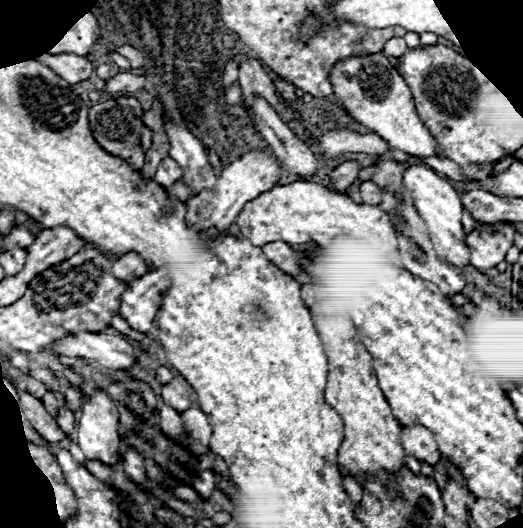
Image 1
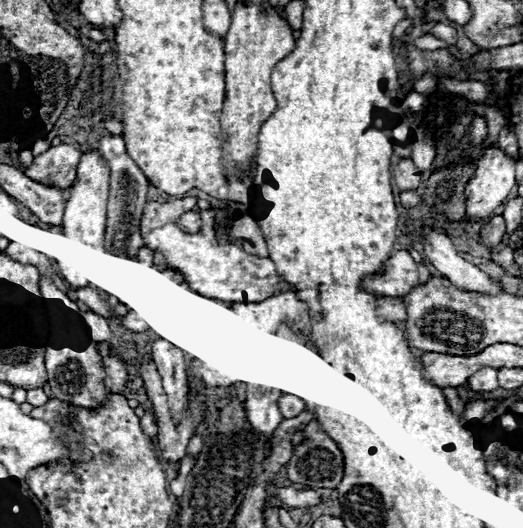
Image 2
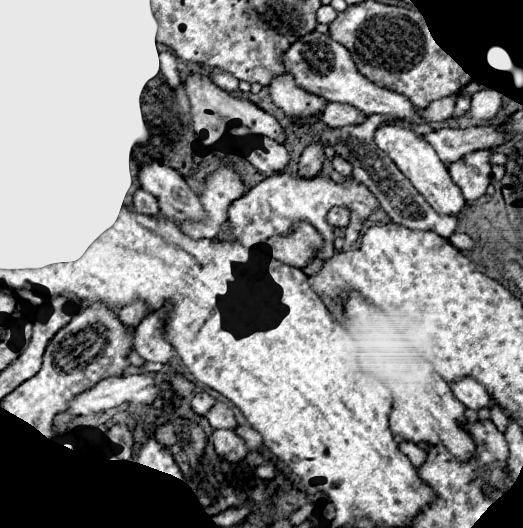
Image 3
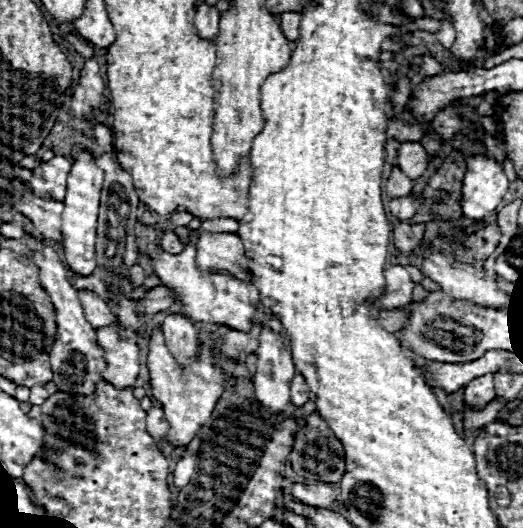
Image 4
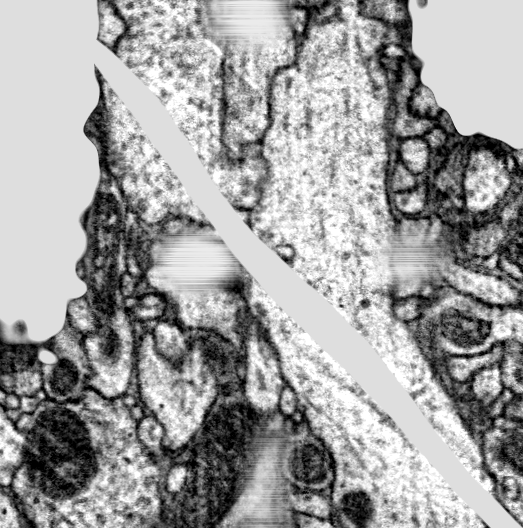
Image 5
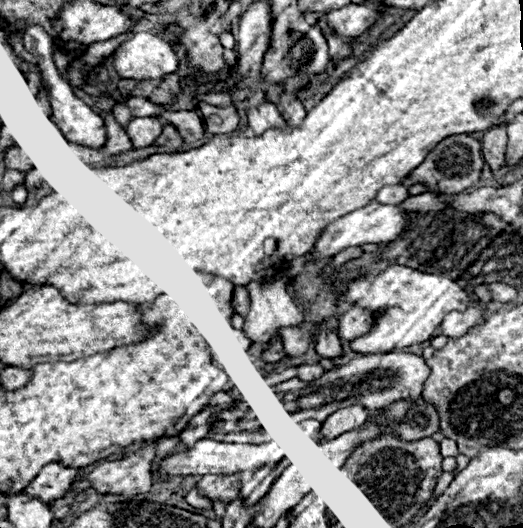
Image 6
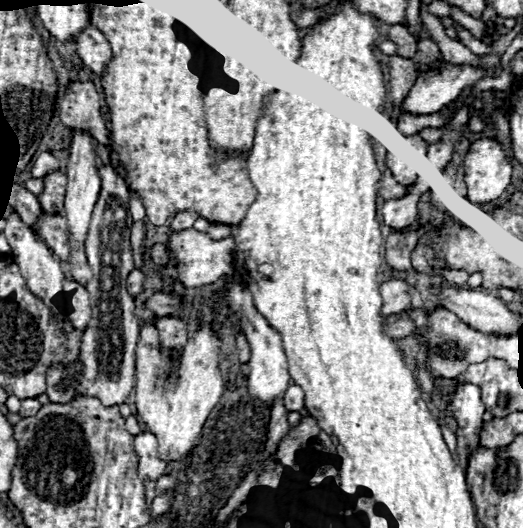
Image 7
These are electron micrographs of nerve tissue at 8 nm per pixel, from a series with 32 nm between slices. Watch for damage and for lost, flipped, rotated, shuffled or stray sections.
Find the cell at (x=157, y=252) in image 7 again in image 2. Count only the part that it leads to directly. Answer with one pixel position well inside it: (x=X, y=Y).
(x=191, y=221)

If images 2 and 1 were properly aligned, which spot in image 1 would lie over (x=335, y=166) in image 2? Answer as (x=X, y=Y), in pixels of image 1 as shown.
(x=244, y=369)

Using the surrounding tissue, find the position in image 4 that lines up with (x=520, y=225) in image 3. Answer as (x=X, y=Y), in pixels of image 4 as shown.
(x=53, y=107)

